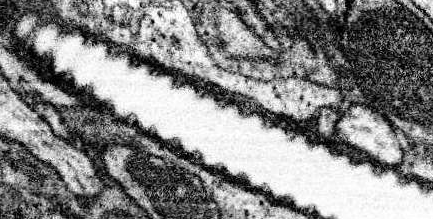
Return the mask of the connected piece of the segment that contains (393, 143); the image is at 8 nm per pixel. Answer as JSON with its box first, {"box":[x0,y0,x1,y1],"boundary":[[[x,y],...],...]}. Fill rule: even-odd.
{"box":[338,105,404,167],"boundary":[[[352,105],[338,121],[338,137],[350,147],[368,153],[374,161],[398,167],[404,159],[404,151],[398,137],[384,115],[368,105]]]}

